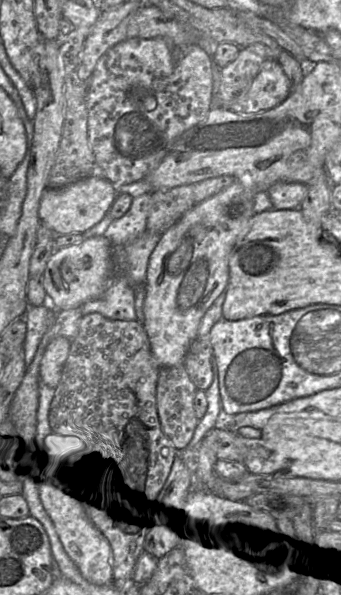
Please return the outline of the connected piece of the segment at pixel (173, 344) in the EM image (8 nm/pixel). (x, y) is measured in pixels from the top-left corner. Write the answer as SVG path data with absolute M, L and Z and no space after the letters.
M234 181L227 188L213 195L212 197L209 197L197 203L190 210L188 210L172 227L170 227L167 231L165 231L162 234L161 239L159 240L157 246L151 253L147 267L146 281L144 284L145 293L143 302L144 320L142 325L149 338L152 355L159 364L160 368L176 366L183 363L191 344L198 337L198 328L200 326L201 320L205 312L210 308L213 302L221 295L221 293L225 292L229 282L230 254L235 244L239 241L239 236L245 229L245 226L247 225L248 221L254 214L256 214L253 209L255 194L256 192L253 192L251 189L245 187L238 181Z

